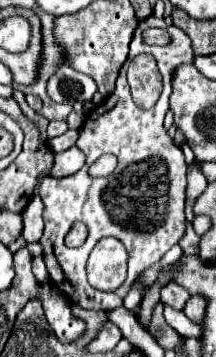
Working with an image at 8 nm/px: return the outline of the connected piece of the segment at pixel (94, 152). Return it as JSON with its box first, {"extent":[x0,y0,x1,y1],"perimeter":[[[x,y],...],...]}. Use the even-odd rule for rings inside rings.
{"extent":[40,17,192,311],"perimeter":[[[146,17],[138,23],[129,54],[124,67],[120,69],[116,89],[110,97],[106,97],[98,107],[94,107],[84,125],[80,127],[78,149],[86,155],[84,167],[62,179],[44,177],[40,185],[40,197],[44,203],[44,235],[40,239],[44,249],[44,261],[50,273],[50,281],[54,285],[62,285],[62,275],[72,287],[64,287],[64,295],[70,297],[72,303],[84,305],[84,309],[102,309],[112,311],[122,305],[124,295],[130,291],[132,281],[150,265],[158,263],[166,251],[178,243],[184,233],[184,189],[186,189],[186,161],[182,149],[174,145],[170,135],[164,131],[164,115],[168,113],[168,97],[170,97],[170,73],[182,65],[192,63],[192,47],[186,33],[174,25],[166,25],[164,19]],[[146,27],[162,27],[168,29],[172,41],[164,47],[152,47],[142,43],[142,31]],[[150,53],[158,63],[158,71],[162,75],[162,93],[152,109],[140,109],[134,105],[130,87],[126,81],[126,69],[130,61],[140,55]],[[104,153],[112,153],[118,157],[118,167],[108,177],[90,177],[90,165]],[[82,221],[88,227],[88,239],[80,247],[66,247],[64,237],[70,227]],[[104,235],[116,235],[126,251],[128,251],[128,277],[116,291],[98,291],[90,287],[86,279],[86,261],[96,245],[96,241]]]}

